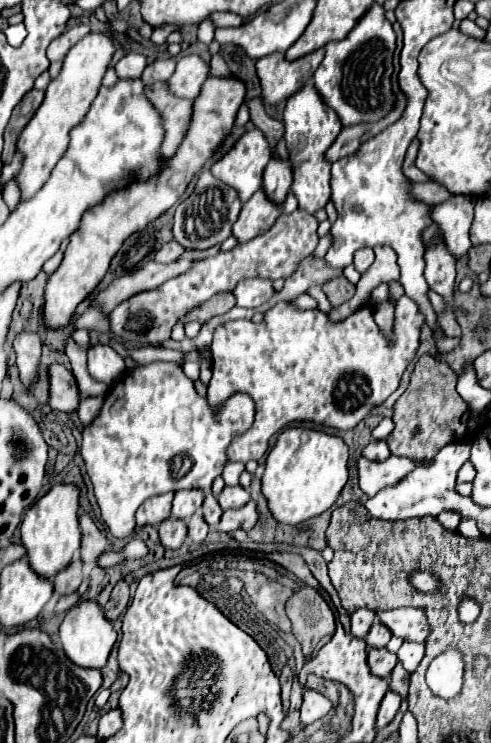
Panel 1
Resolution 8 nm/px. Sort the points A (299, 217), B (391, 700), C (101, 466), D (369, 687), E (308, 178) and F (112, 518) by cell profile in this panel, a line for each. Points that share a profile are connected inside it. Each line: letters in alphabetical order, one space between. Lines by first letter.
A
B
C F
D
E

